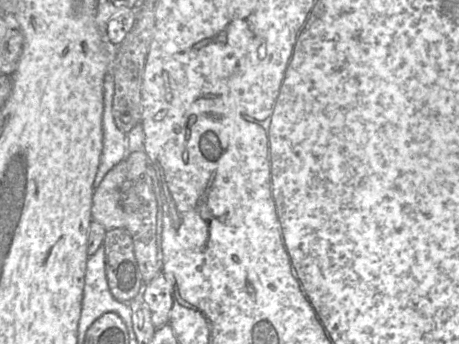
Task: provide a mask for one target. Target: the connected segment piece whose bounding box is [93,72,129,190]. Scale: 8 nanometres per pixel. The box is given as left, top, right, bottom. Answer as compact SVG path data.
M106 73L103 82L102 150L97 173L93 182L95 190L105 175L118 163L125 160L129 151L127 134L116 125L113 116L114 78Z

